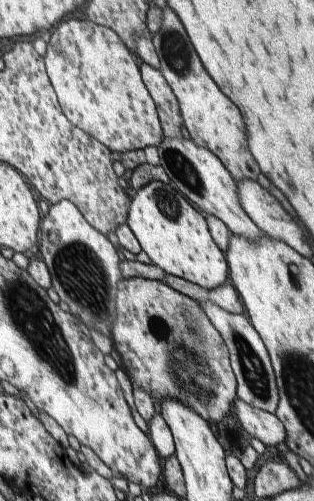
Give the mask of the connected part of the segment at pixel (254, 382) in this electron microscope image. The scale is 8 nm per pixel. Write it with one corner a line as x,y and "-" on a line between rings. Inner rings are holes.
198,301
198,304
201,305
202,310
211,318
218,332
224,337
225,343
229,347
229,359
232,361
233,371
236,373
238,379
238,399
242,399
246,404
251,404
256,408
275,414
279,403
279,388
277,387
268,349
258,332
256,332
256,329
252,326
252,323
248,320
246,315
235,315
226,312
214,303
202,303

